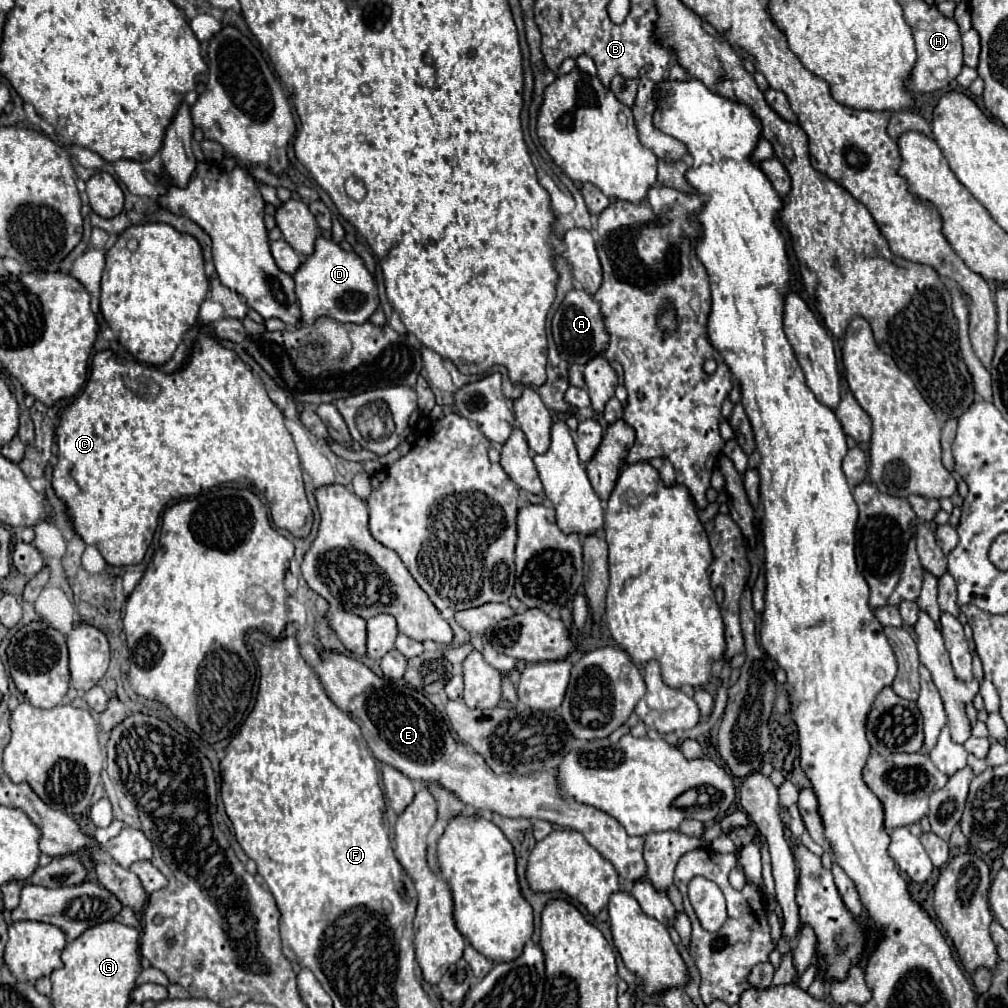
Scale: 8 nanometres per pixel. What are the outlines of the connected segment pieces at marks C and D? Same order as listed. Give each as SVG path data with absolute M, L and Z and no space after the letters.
M202 336L198 340L198 348L192 350L186 368L176 370L174 374L158 372L156 368L152 368L148 364L138 364L136 360L134 362L118 362L116 356L110 350L104 350L104 352L98 352L94 356L92 374L90 374L90 380L88 380L84 390L86 392L82 392L72 402L72 406L64 408L62 418L60 418L60 426L56 428L56 444L58 444L60 454L58 454L58 462L54 466L54 490L56 490L58 498L62 498L68 504L68 512L74 520L74 528L78 528L78 534L82 536L82 540L90 546L96 546L108 564L112 564L112 566L140 564L144 554L146 554L146 548L152 542L152 536L156 532L158 516L160 516L162 508L166 508L172 500L192 498L192 496L200 494L202 490L214 488L220 482L242 482L242 480L250 482L268 500L272 522L278 528L288 530L296 538L306 538L310 534L310 530L312 530L312 510L308 506L308 498L306 492L304 492L302 468L300 468L300 460L298 460L294 440L292 440L288 428L284 426L282 412L268 398L268 392L266 392L262 380L256 378L250 372L250 368L238 358L238 354L234 350L224 350L214 338Z
M318 238L316 250L294 274L296 296L302 310L302 322L314 324L320 316L330 316L342 324L364 324L378 308L378 292L372 274L366 270L362 258L356 252L342 250L334 240Z

